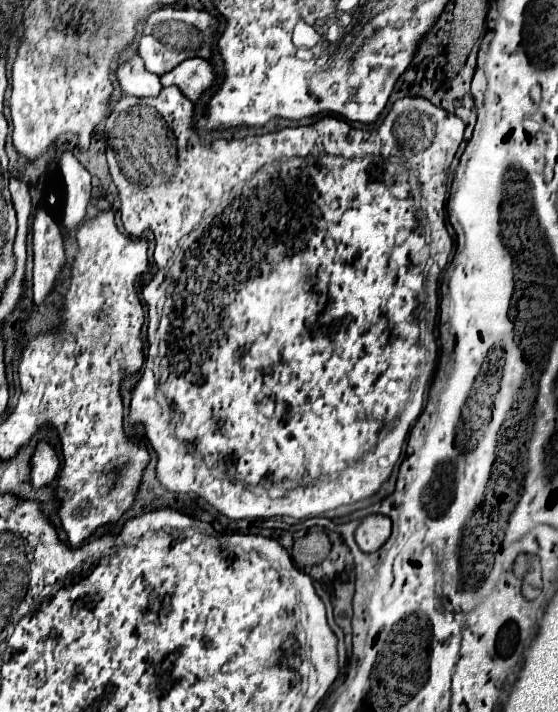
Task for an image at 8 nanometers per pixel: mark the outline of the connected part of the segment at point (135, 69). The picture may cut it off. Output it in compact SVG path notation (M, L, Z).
M131 56L127 62L123 62L117 76L123 92L127 92L129 96L137 96L137 98L159 96L163 90L159 76L147 72L139 56Z

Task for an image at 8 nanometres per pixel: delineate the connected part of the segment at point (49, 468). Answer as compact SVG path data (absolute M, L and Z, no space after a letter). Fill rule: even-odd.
M39 440L29 462L29 480L35 490L51 484L59 474L61 462L57 458L55 446L47 440Z

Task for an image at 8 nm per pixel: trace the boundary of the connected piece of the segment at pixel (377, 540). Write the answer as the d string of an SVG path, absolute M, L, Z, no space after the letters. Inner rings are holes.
M371 514L363 518L355 532L355 540L363 552L377 552L391 536L391 518L383 514Z

